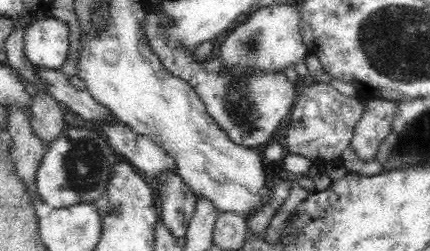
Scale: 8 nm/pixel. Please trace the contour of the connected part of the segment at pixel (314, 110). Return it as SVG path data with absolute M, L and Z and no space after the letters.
M323 83L305 86L301 94L296 95L292 108L291 126L285 139L288 152L323 164L340 158L350 146L355 124L363 113L360 97L345 96L332 85Z

